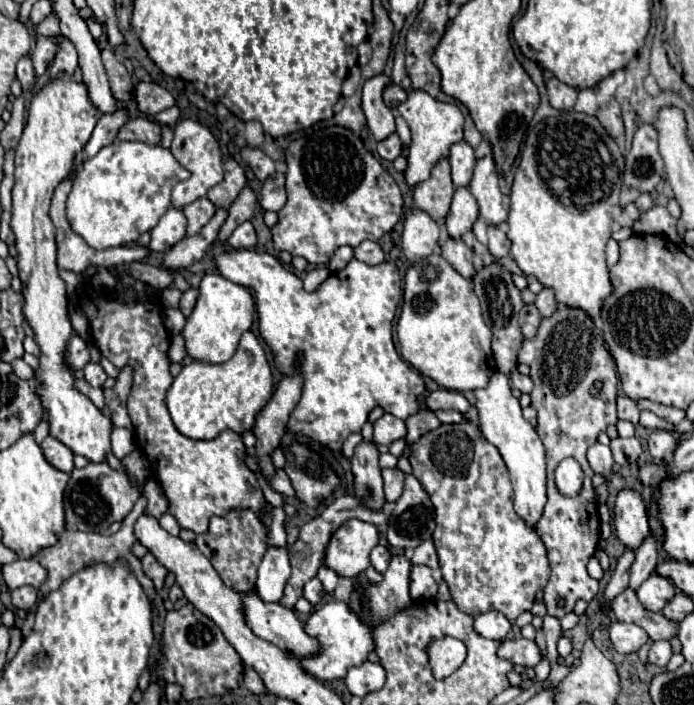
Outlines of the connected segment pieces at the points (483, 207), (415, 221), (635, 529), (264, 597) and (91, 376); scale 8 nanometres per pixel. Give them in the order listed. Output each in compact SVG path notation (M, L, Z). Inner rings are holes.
M484 156L476 162L470 192L478 202L480 216L488 226L500 226L506 222L508 212L502 208L502 192L498 186L498 174L492 156Z
M416 210L406 216L404 232L402 232L402 250L410 264L420 262L428 254L432 254L438 246L440 228L438 224L424 212Z
M622 490L614 504L614 528L618 540L628 550L638 550L650 534L646 506L638 492Z
M268 548L258 566L258 580L254 592L262 602L278 602L284 594L284 584L290 578L288 554L280 548Z
M88 362L88 364L84 366L84 376L86 376L86 380L88 380L92 386L96 386L96 388L100 388L100 386L106 382L106 378L108 378L108 374L104 372L104 368L102 368L98 362Z

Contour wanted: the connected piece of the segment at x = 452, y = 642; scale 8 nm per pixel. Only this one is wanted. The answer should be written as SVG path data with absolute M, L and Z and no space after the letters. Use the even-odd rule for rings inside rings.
M442 638L442 640L434 640L428 646L428 654L430 654L432 674L440 680L452 674L464 662L466 646L456 638Z

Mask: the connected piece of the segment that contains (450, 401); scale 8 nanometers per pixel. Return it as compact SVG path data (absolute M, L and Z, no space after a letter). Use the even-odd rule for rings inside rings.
M440 388L440 390L430 392L430 394L426 396L426 408L432 410L432 412L442 410L442 408L454 408L454 410L466 414L468 408L470 408L470 402L468 402L468 400L464 398L464 394L460 394L460 392L452 392L452 390Z

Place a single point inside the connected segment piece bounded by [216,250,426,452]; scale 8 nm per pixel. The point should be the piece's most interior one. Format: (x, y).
(338, 338)

